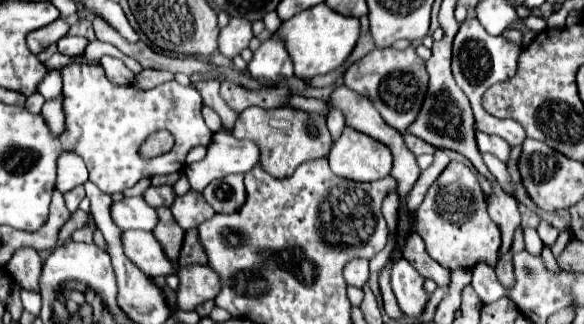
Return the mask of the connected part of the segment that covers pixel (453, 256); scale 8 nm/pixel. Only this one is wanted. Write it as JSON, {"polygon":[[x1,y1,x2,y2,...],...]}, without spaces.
{"polygon":[[450,162,444,168,444,172,438,176,438,180,428,188,424,202,416,210,416,232,426,242,428,254,440,266,444,266,448,270,472,270,480,262,496,266,498,248,500,248,500,228,490,220,490,216,486,212,486,200,484,200,482,188,474,176,474,172,460,162]]}

